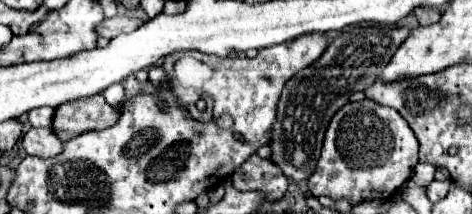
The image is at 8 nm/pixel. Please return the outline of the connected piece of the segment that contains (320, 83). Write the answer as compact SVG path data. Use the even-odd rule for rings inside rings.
M362 26L344 30L344 34L330 42L324 56L312 66L300 70L286 86L278 102L278 118L272 128L272 162L294 180L308 180L320 158L324 134L332 116L350 100L354 92L364 92L372 86L386 62L394 56L398 46L408 38L408 28L376 28Z

